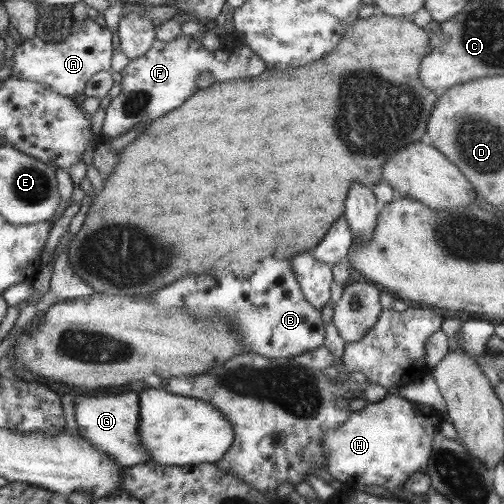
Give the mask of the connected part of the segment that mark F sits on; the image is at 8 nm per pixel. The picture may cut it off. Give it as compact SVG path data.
M183 34L170 42L154 40L145 54L128 60L121 71L121 90L106 109L101 138L117 138L133 130L139 122L151 122L182 106L198 90L195 79L201 71L209 71L213 83L223 83L257 76L264 69L263 61L245 46L237 53L228 53L222 47L207 52L194 38Z

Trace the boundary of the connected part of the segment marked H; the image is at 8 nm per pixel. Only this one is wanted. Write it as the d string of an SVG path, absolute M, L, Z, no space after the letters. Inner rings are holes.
M385 394L375 403L351 413L345 422L331 431L323 431L323 454L332 479L347 487L377 486L396 498L413 472L427 472L426 457L433 436L439 433L440 414L426 405Z

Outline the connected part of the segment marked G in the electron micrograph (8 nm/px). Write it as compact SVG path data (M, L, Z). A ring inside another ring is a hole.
M137 388L127 393L103 396L79 396L76 404L78 432L95 448L113 456L121 466L132 467L149 462L139 436L139 398Z

